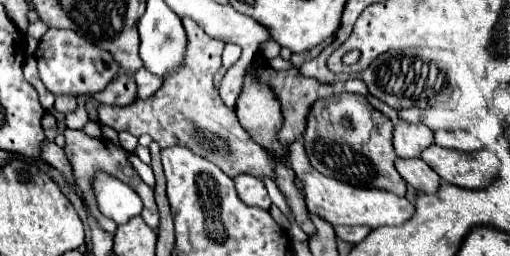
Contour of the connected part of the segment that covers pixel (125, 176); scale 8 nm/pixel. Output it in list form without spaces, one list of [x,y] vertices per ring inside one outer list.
[[[66,129],[66,131],[64,131],[64,137],[66,137],[66,149],[64,149],[64,151],[66,151],[68,159],[70,159],[72,165],[74,165],[77,185],[83,193],[91,215],[94,216],[102,229],[115,234],[117,224],[102,215],[98,209],[95,200],[96,197],[94,197],[94,191],[92,191],[92,179],[94,179],[94,175],[96,175],[98,171],[104,171],[104,173],[108,173],[108,175],[112,175],[112,177],[118,177],[122,183],[130,185],[130,187],[140,195],[140,199],[142,199],[142,203],[144,203],[144,213],[142,213],[144,221],[146,221],[150,227],[152,227],[152,225],[158,225],[158,209],[156,209],[156,201],[154,201],[154,191],[152,191],[134,171],[126,171],[126,169],[132,169],[132,165],[130,165],[130,161],[128,161],[128,153],[126,153],[122,147],[114,145],[114,143],[108,141],[108,139],[92,139],[92,137],[84,135],[84,131],[76,131],[76,129]]]

